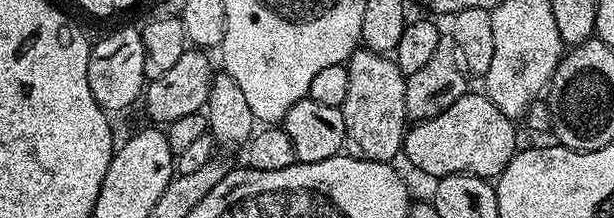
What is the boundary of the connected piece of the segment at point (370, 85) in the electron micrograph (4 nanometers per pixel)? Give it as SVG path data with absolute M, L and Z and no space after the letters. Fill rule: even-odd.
M362 46L356 48L345 67L349 74L349 91L345 93L342 107L346 155L382 164L394 161L394 156L402 153L403 137L409 127L405 104L407 77L390 55L372 52L370 48Z

